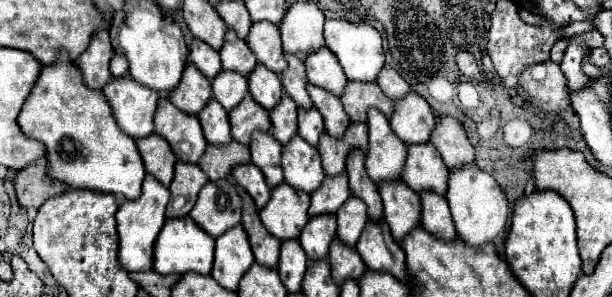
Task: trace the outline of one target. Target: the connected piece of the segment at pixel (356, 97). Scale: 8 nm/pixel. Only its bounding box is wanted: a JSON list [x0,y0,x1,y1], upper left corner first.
[340,82,394,122]

